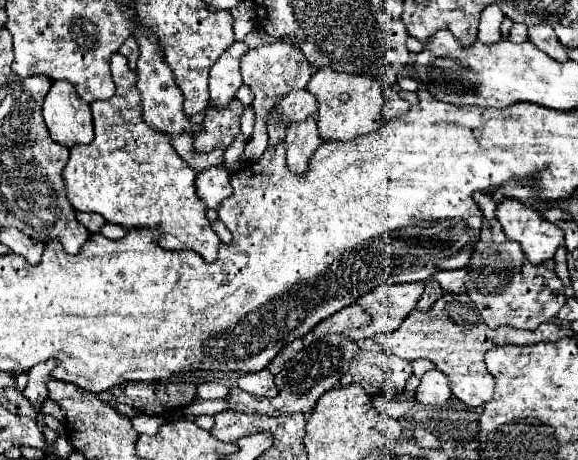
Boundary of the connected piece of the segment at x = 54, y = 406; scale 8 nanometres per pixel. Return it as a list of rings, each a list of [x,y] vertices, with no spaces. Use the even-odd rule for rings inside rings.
[[[46,399],[46,403],[42,405],[42,411],[44,411],[44,413],[52,413],[58,421],[64,421],[64,417],[66,417],[64,409],[62,409],[56,401],[52,401],[52,399]]]

